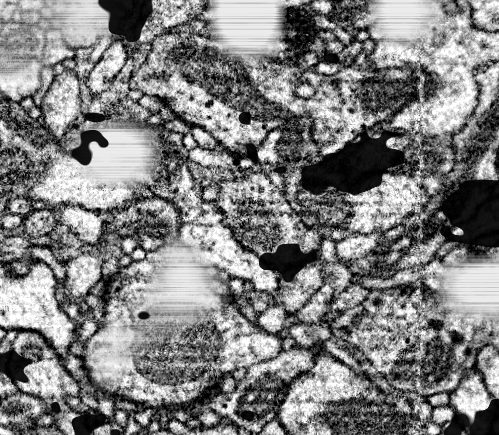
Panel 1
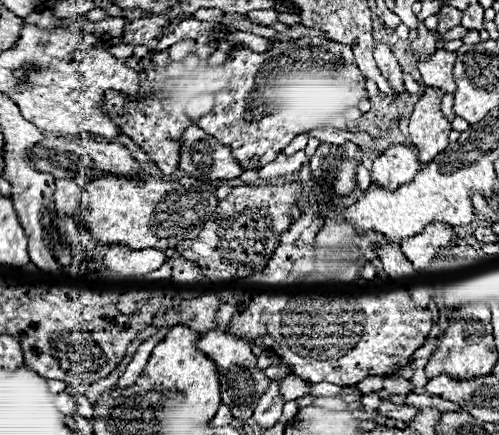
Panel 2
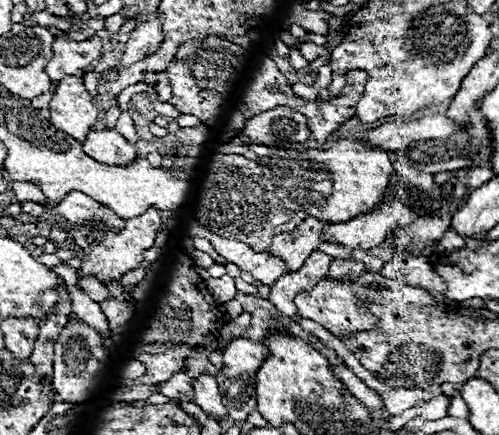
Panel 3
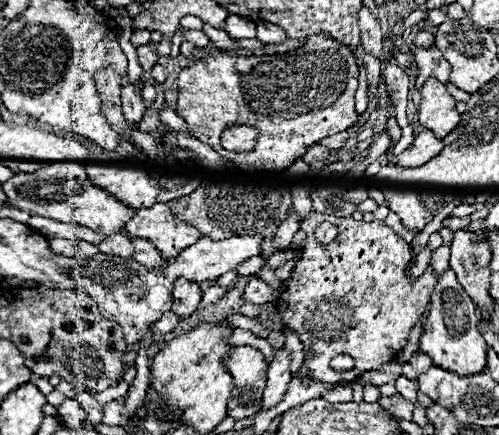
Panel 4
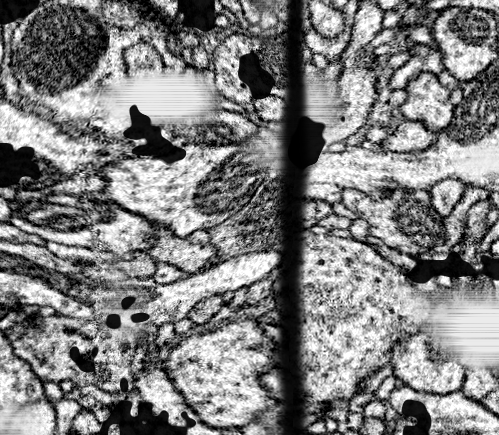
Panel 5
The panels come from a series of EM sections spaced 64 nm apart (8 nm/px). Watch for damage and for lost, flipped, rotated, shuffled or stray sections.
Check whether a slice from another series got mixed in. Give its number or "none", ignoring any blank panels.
none

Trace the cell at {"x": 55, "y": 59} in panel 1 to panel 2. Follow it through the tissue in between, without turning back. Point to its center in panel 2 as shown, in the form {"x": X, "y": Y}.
{"x": 438, "y": 72}

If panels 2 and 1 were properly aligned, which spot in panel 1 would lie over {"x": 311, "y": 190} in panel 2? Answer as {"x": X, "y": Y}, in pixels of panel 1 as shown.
{"x": 186, "y": 178}

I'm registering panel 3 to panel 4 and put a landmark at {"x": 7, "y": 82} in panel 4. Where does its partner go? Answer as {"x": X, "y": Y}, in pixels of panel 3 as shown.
{"x": 464, "y": 58}

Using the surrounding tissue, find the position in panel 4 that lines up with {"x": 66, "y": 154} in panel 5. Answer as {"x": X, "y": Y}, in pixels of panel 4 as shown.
{"x": 57, "y": 152}

